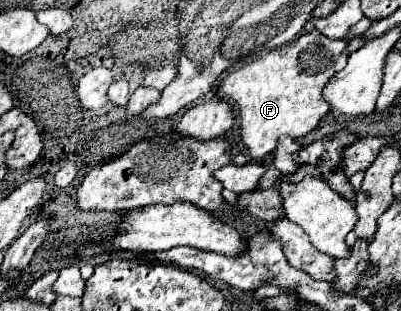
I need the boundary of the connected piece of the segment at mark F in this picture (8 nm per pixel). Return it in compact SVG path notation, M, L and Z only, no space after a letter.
M310 31L296 37L292 43L272 49L268 55L232 71L220 85L220 93L240 107L242 141L252 159L262 159L276 149L280 135L300 139L318 127L330 111L322 87L344 69L348 41L328 39L320 31Z

